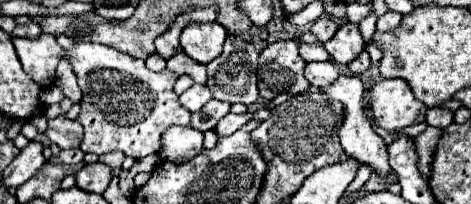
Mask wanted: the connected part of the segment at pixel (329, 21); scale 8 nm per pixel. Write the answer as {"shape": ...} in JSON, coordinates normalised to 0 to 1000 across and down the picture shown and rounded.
{"shape":[[[682,78],[677,98],[669,98],[665,108],[665,127],[660,127],[660,157],[682,196],[682,206],[694,206],[694,196],[703,196],[707,186],[707,167],[711,167],[711,147],[715,147],[720,127],[707,108],[707,88],[703,78]]]}

